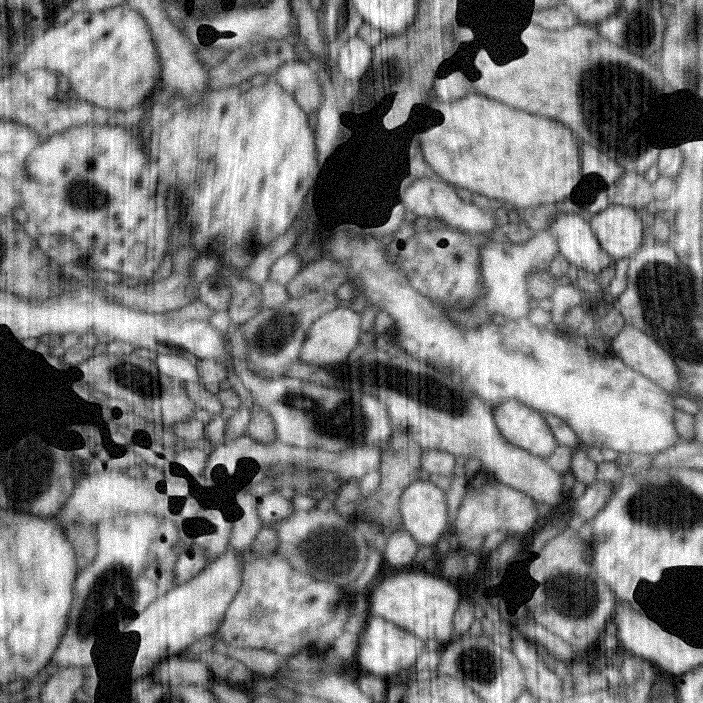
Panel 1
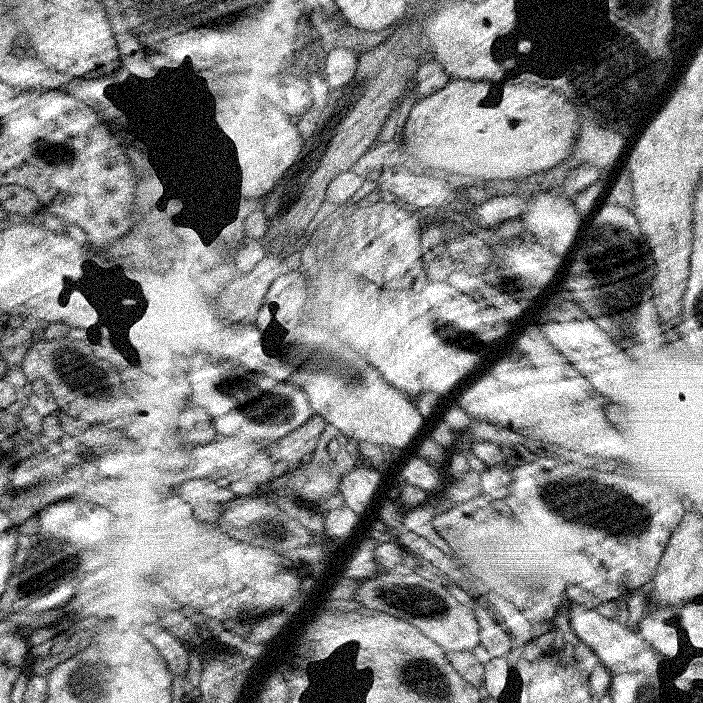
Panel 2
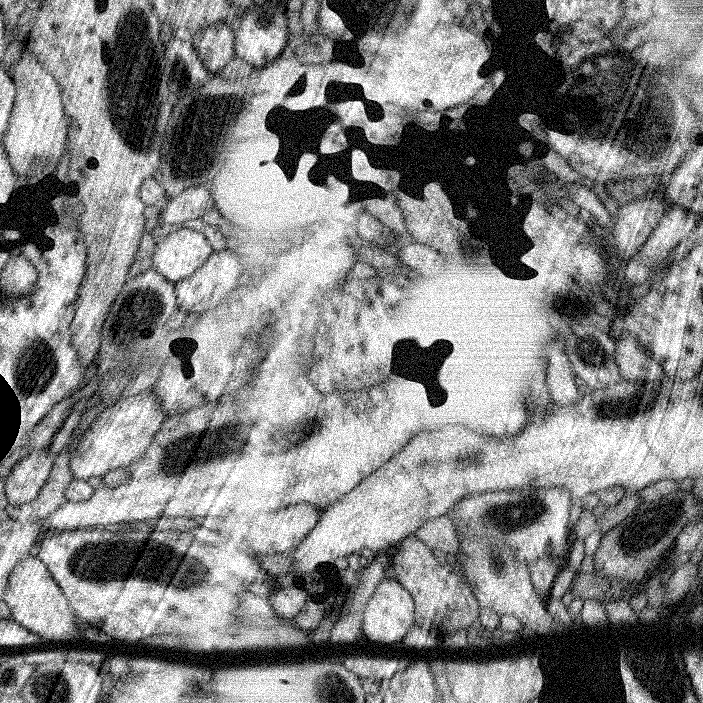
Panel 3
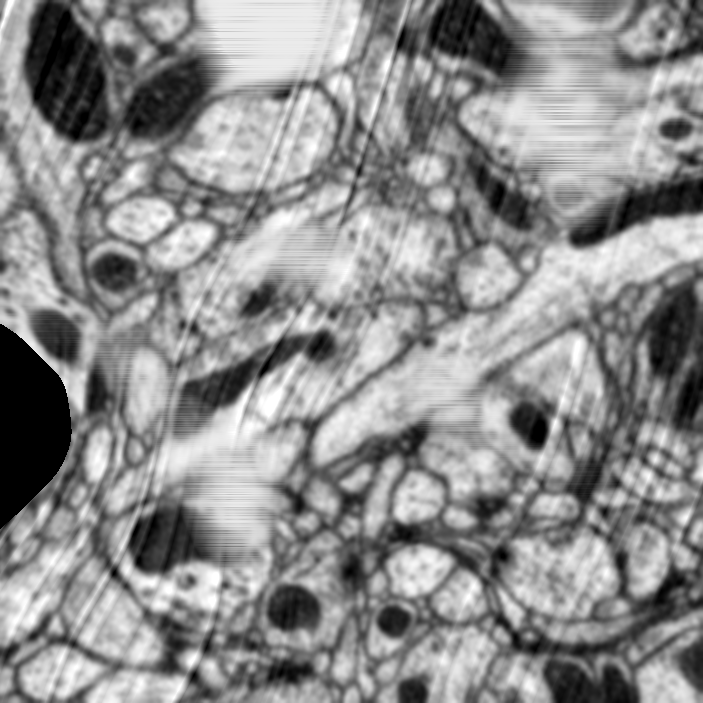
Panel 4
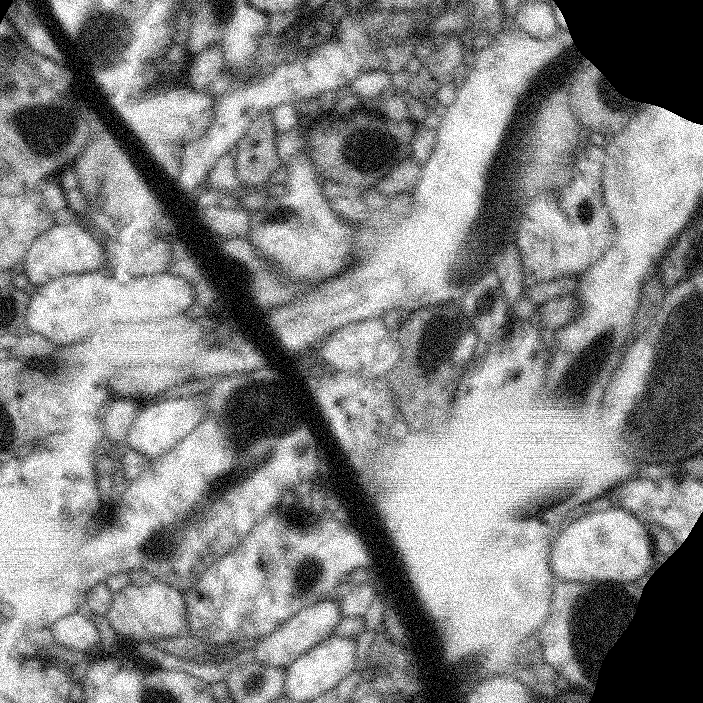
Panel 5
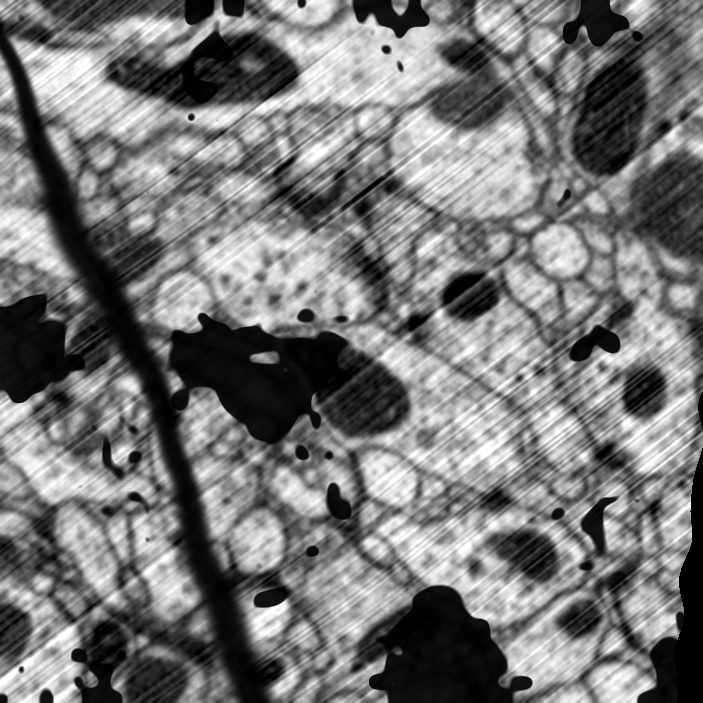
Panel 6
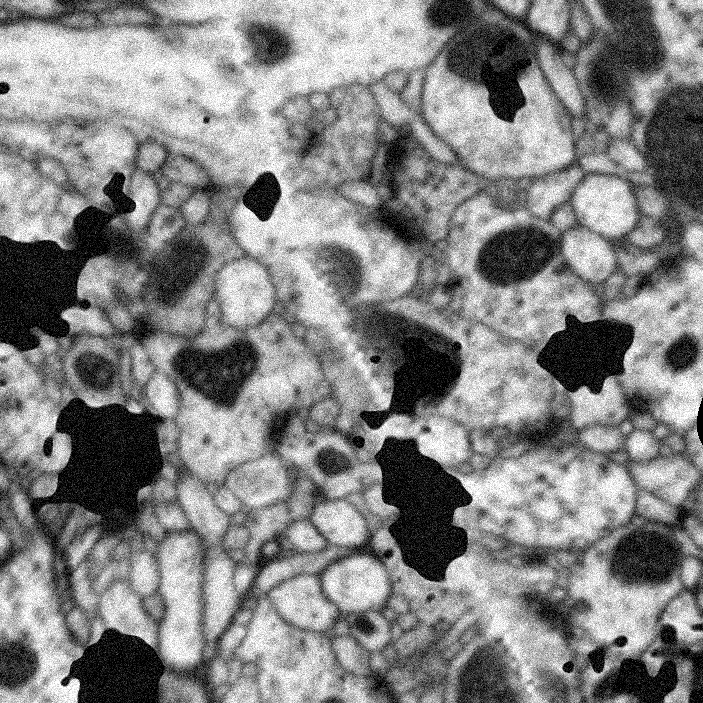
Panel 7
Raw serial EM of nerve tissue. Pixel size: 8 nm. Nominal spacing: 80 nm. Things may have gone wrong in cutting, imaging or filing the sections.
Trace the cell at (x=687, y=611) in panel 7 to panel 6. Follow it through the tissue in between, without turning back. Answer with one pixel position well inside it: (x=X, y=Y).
(x=570, y=702)

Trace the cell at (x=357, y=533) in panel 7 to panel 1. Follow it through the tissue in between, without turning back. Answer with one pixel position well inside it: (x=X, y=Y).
(x=423, y=506)

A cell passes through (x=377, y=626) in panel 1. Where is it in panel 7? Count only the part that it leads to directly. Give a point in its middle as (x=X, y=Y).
(x=299, y=600)

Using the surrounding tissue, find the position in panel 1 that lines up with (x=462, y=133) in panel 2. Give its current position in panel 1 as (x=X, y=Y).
(x=493, y=155)

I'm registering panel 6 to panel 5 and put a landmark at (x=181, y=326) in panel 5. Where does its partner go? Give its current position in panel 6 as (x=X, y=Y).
(x=287, y=497)

